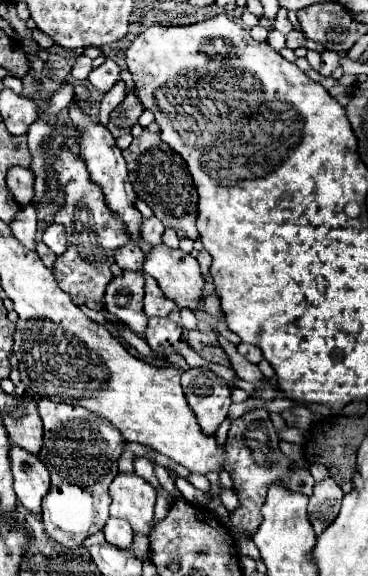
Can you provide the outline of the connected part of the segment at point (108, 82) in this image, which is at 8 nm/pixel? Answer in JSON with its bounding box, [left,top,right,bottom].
[88,59,120,93]

